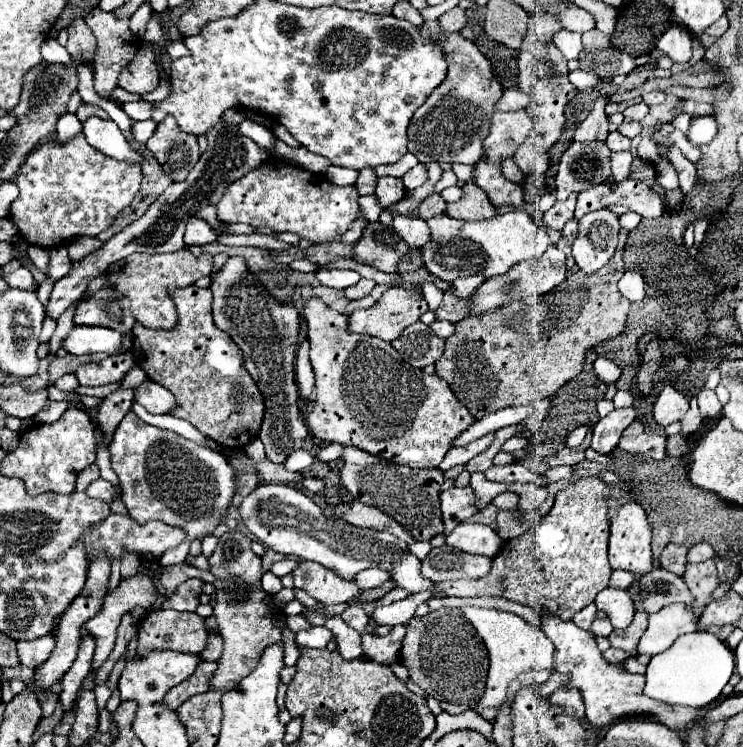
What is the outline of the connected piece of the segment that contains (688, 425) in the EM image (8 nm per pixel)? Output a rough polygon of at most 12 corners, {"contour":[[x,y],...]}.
{"contour":[[697,399],[681,419],[683,433],[695,433],[701,425]]}

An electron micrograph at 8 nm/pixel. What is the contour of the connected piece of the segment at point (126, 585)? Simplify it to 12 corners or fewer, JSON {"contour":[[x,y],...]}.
{"contour":[[151,577],[123,579],[85,625],[97,637],[83,689],[111,655],[121,615],[141,605],[163,609]]}

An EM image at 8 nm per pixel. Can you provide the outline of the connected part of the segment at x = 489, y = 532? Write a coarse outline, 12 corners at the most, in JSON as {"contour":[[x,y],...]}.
{"contour":[[463,521],[445,543],[495,557],[501,539],[491,527]]}

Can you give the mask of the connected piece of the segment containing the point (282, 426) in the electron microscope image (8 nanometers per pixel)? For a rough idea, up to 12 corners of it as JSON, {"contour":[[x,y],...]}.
{"contour":[[243,257],[213,275],[215,325],[265,399],[265,455],[309,435],[297,409],[299,311]]}

